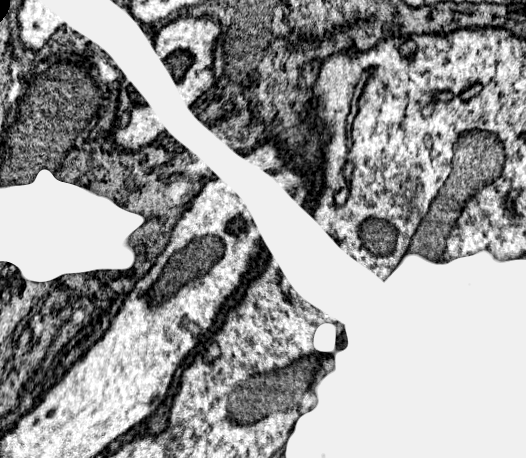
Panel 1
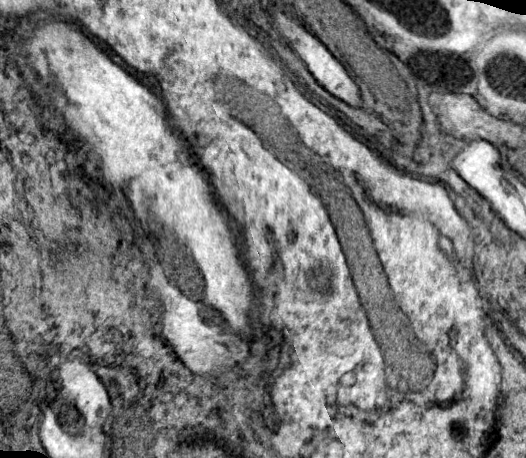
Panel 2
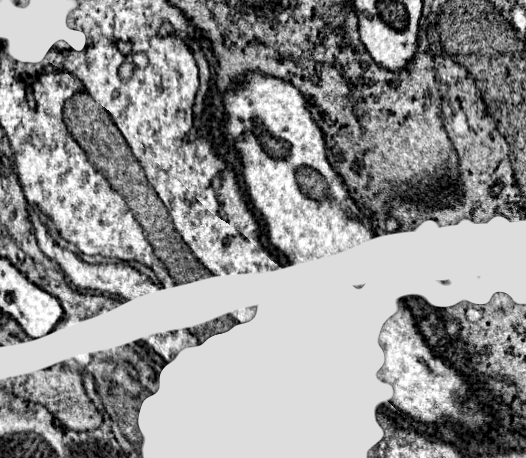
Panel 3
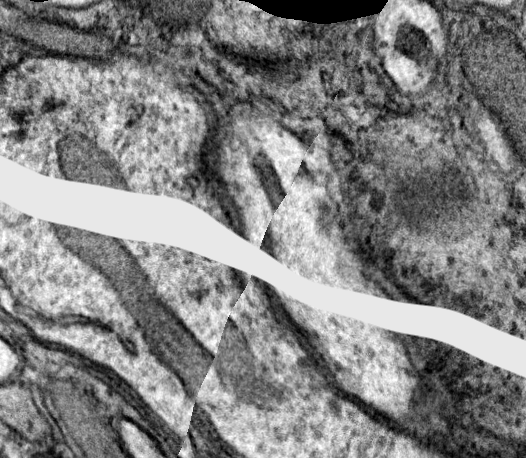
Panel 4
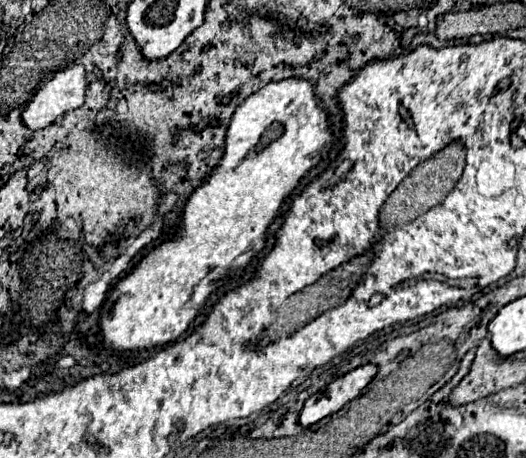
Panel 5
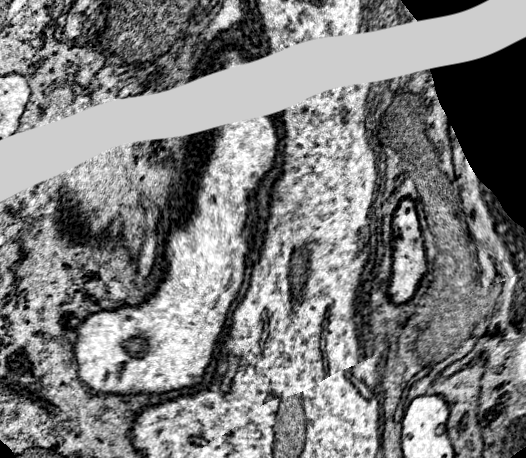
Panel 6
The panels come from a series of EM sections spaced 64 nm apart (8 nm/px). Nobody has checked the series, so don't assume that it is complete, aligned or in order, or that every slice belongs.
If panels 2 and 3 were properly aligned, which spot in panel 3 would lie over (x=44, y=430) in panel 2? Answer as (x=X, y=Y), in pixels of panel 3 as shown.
(x=420, y=1)

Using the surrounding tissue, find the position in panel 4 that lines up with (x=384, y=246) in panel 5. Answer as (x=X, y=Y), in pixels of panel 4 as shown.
(x=126, y=294)

